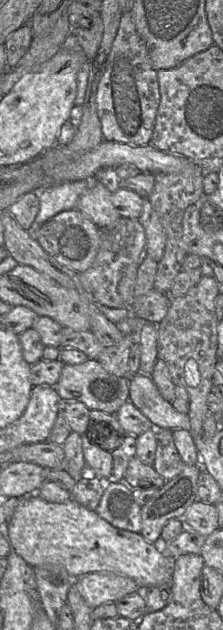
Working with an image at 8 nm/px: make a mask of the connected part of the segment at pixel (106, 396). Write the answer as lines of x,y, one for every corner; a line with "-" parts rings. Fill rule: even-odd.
88,358
81,364
64,364
54,388
62,401
78,401
85,404
89,410
116,414
129,400
129,382
130,377
116,376
105,370
97,360

